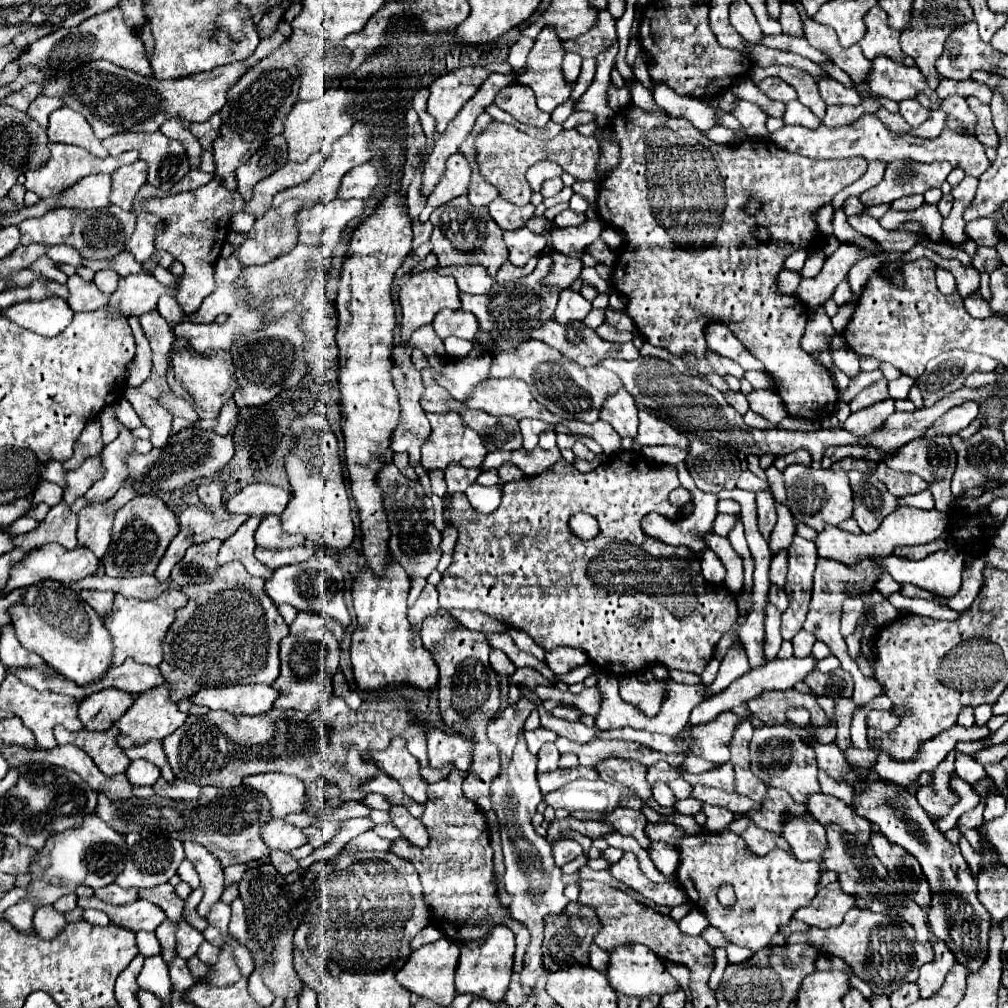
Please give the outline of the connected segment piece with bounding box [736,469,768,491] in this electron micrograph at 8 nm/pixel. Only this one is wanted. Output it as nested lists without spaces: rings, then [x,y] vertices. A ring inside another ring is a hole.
[[[748,469],[738,477],[736,481],[736,487],[740,489],[746,489],[746,491],[758,491],[760,487],[768,487],[768,483],[764,479],[758,479],[754,473],[750,473]]]

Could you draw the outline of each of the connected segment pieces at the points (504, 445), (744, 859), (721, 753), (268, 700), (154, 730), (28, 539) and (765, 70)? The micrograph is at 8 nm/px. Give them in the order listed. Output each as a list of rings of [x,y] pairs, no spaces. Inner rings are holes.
[[[460,407],[460,413],[468,427],[480,433],[490,449],[520,449],[522,433],[512,417],[492,417],[480,409]]]
[[[662,823],[648,825],[646,835],[652,841],[668,841],[678,847],[680,862],[676,873],[690,903],[706,911],[708,921],[718,927],[734,945],[748,947],[754,953],[770,945],[770,937],[778,933],[782,923],[792,919],[796,909],[812,903],[824,873],[820,863],[802,863],[784,849],[774,849],[762,857],[752,855],[744,839],[730,831],[720,835],[708,831],[686,835],[682,829]],[[722,885],[730,885],[736,893],[736,903],[732,907],[718,903],[718,889]]]
[[[724,713],[724,715],[718,715],[716,719],[712,719],[710,723],[684,727],[674,739],[688,737],[690,739],[688,753],[698,755],[712,763],[726,763],[726,761],[730,761],[728,741],[730,741],[732,731],[740,719],[742,717]]]
[[[234,685],[218,689],[200,689],[190,697],[196,705],[206,705],[210,709],[222,709],[234,715],[260,715],[272,709],[278,691],[270,685]]]
[[[160,685],[154,689],[148,689],[144,693],[140,693],[132,707],[128,709],[128,713],[124,713],[120,719],[116,719],[116,727],[120,729],[120,737],[118,737],[118,745],[122,749],[130,747],[132,743],[140,743],[140,741],[150,741],[150,739],[164,739],[166,735],[170,735],[172,731],[176,731],[184,721],[186,721],[186,713],[178,711],[178,707],[170,701],[170,689],[168,685]]]
[[[60,501],[56,507],[48,511],[46,519],[40,521],[40,525],[34,531],[18,535],[14,547],[30,551],[46,543],[60,543],[66,549],[74,549],[78,547],[76,525],[78,525],[78,517],[70,511],[70,507],[64,501]]]
[[[772,65],[772,67],[756,67],[756,83],[764,81],[766,77],[780,77],[788,85],[798,91],[798,101],[806,105],[818,119],[824,117],[826,103],[818,95],[818,81],[802,69],[786,67],[786,65]]]

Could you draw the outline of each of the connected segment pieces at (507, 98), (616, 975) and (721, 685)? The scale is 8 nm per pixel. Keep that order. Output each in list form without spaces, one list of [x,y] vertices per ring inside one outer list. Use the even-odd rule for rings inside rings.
[[[508,85],[500,89],[494,97],[494,103],[520,123],[544,127],[550,121],[550,115],[536,107],[536,97],[524,85]]]
[[[620,945],[610,951],[610,961],[606,969],[606,977],[612,985],[614,991],[622,995],[634,995],[634,997],[646,997],[650,993],[672,993],[678,989],[676,979],[666,971],[664,963],[660,961],[658,955],[654,955],[648,947],[644,945]]]
[[[730,649],[726,653],[726,657],[722,659],[720,671],[716,675],[716,681],[706,685],[706,693],[708,695],[716,695],[716,693],[724,691],[732,681],[736,681],[748,669],[750,669],[750,665],[748,665],[748,657],[744,655],[744,649]]]

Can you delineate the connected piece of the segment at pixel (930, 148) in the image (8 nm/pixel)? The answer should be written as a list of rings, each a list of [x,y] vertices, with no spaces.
[[[864,115],[856,123],[840,129],[828,129],[820,127],[816,131],[806,129],[806,155],[812,159],[846,159],[846,157],[864,157],[866,161],[884,161],[890,163],[892,159],[912,159],[922,163],[934,163],[934,161],[948,161],[954,167],[960,167],[966,171],[966,175],[980,177],[988,169],[988,157],[984,151],[984,145],[980,145],[974,137],[962,135],[952,129],[944,129],[942,135],[934,141],[926,141],[912,135],[892,135],[876,115]]]

